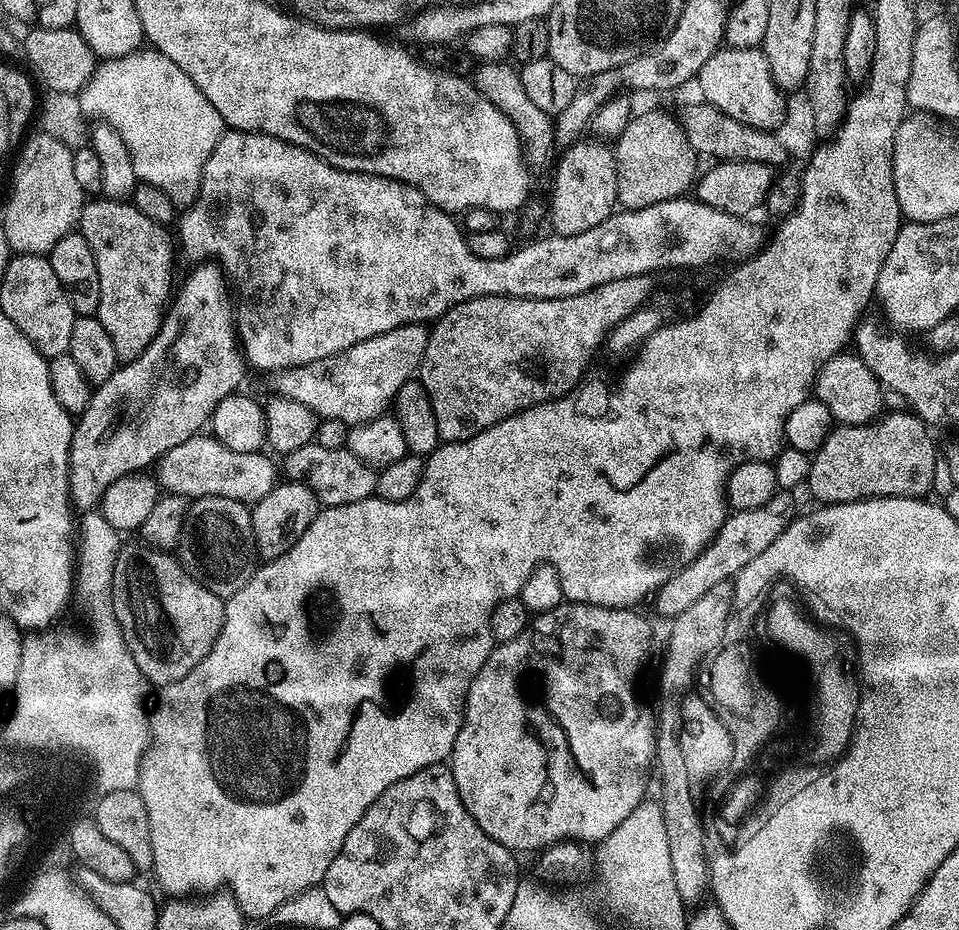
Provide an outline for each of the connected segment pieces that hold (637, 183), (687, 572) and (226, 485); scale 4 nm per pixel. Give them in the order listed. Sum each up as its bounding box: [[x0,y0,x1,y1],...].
[[614,112,698,208],[654,490,798,618],[154,434,278,506]]

